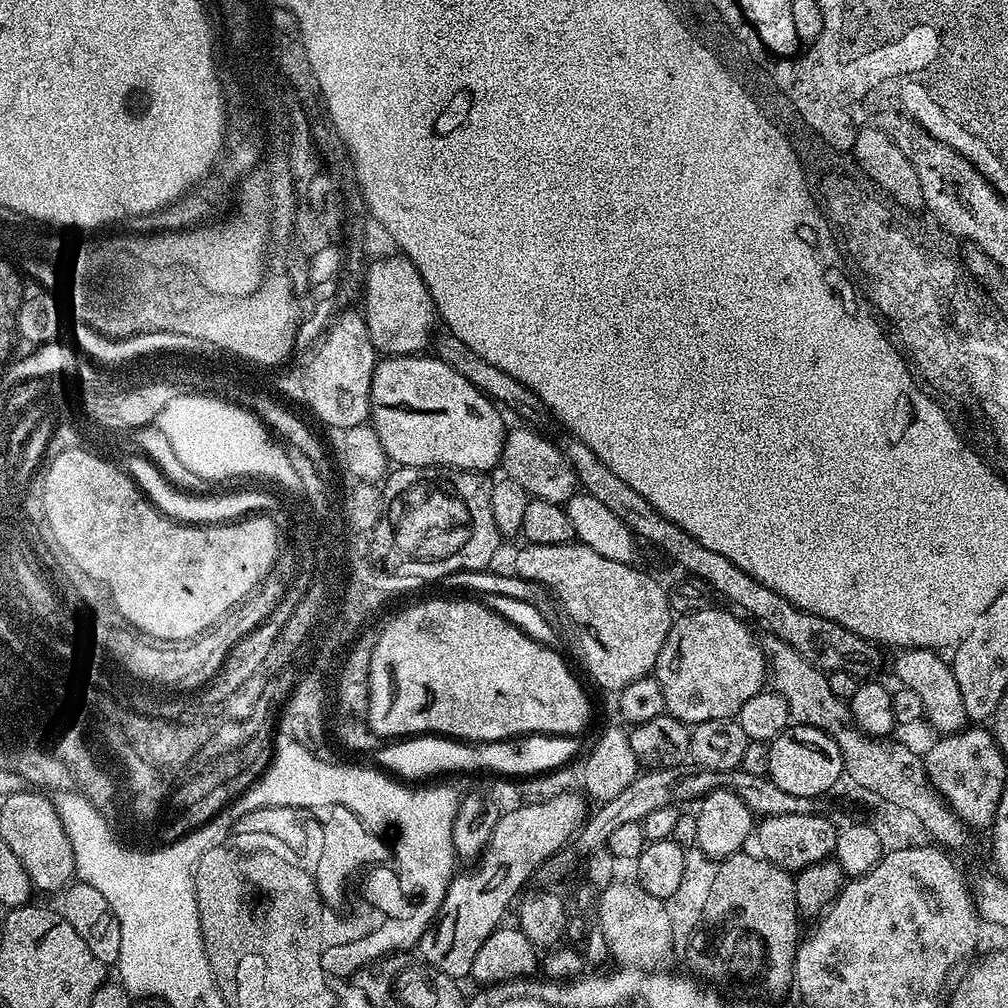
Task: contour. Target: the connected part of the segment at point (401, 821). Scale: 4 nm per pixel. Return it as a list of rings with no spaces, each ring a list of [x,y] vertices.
[[[284,740],[282,751],[273,755],[271,764],[259,780],[240,796],[242,810],[234,810],[234,818],[238,821],[262,806],[294,806],[298,810],[306,810],[311,806],[334,804],[340,810],[349,808],[365,824],[363,827],[367,831],[387,838],[402,863],[402,883],[408,885],[416,898],[414,918],[406,922],[408,926],[392,928],[378,936],[380,944],[397,944],[394,954],[399,953],[406,950],[406,942],[415,945],[428,925],[436,919],[442,898],[446,896],[446,890],[458,868],[452,837],[454,804],[450,786],[447,782],[424,782],[413,786],[393,778],[376,766],[359,768],[356,764],[332,763],[331,759],[318,759],[310,750],[306,750],[306,746],[298,746],[298,742]]]

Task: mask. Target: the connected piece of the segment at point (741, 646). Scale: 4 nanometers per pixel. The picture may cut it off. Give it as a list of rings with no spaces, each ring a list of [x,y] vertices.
[[[709,606],[691,612],[685,616],[676,616],[672,621],[672,629],[670,634],[666,634],[666,642],[662,646],[662,650],[658,654],[658,662],[654,669],[654,679],[662,686],[662,698],[667,715],[678,718],[686,725],[701,724],[702,722],[710,722],[711,720],[730,720],[739,717],[742,706],[746,706],[746,702],[750,702],[750,698],[754,698],[754,694],[765,691],[766,688],[766,665],[764,662],[764,649],[761,641],[756,640],[756,636],[739,620],[741,617],[735,611],[729,610],[727,607],[716,608],[717,606]]]

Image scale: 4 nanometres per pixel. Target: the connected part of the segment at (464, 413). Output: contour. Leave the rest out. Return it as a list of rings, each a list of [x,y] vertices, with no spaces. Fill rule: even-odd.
[[[417,354],[415,356],[384,356],[377,363],[372,375],[372,411],[370,413],[370,424],[375,428],[381,445],[393,465],[406,468],[461,468],[464,472],[491,473],[492,467],[500,464],[500,455],[504,449],[504,437],[506,427],[504,420],[500,417],[501,409],[482,391],[475,388],[458,371],[451,369],[446,362],[436,359],[432,354]]]

